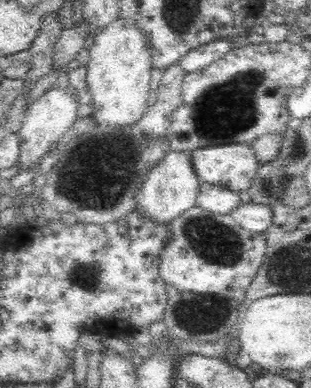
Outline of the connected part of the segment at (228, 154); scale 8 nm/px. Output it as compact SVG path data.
M250 144L206 146L191 151L191 161L199 184L219 184L235 193L250 188L259 162Z

